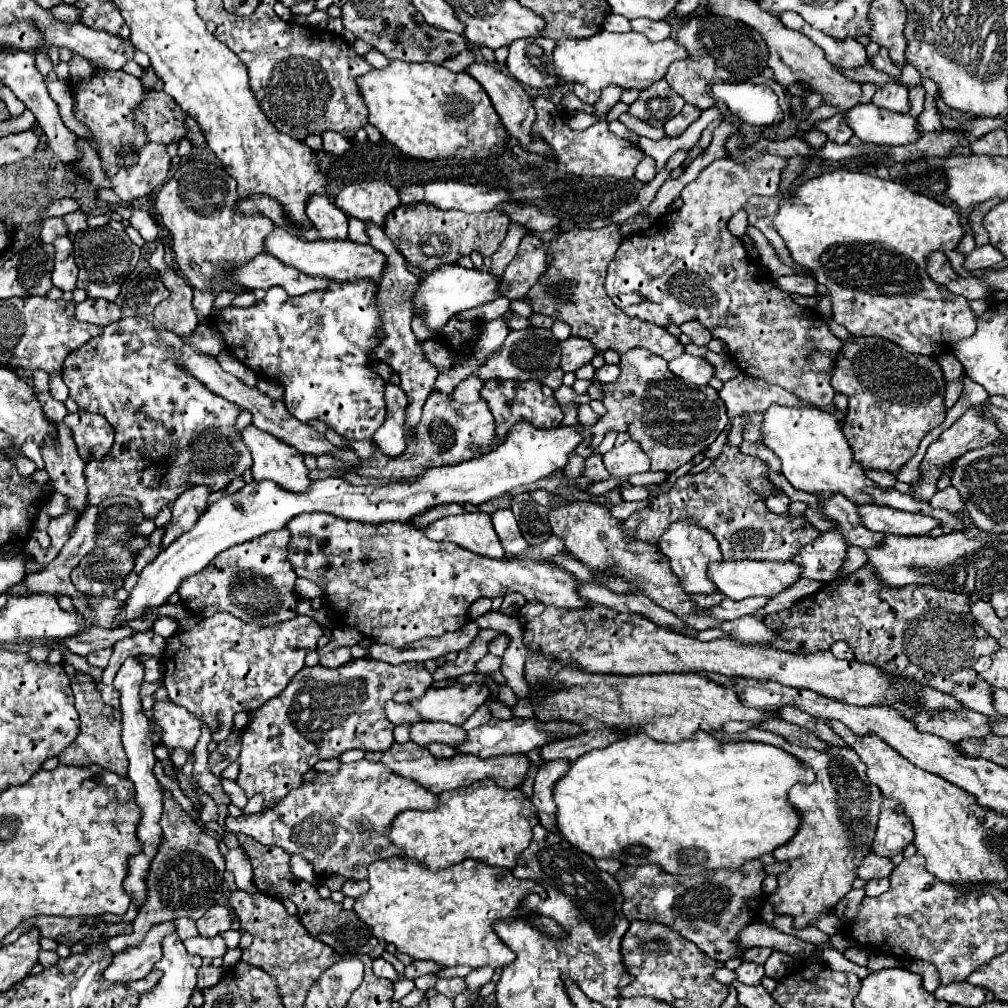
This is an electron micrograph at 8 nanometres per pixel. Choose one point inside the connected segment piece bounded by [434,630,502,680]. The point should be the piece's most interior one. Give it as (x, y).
(467, 659)

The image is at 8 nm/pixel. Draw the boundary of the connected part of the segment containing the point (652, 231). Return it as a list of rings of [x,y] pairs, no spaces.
[[[760,154],[758,158],[754,158],[754,160],[746,162],[746,164],[736,164],[736,162],[732,162],[730,158],[720,158],[720,160],[712,162],[706,170],[700,172],[700,176],[698,176],[694,182],[690,182],[690,184],[682,190],[682,194],[680,194],[682,206],[680,206],[676,212],[668,212],[668,214],[666,214],[664,218],[660,218],[654,226],[650,226],[648,232],[634,234],[634,236],[628,236],[628,238],[622,240],[622,244],[620,244],[620,248],[618,248],[618,252],[616,252],[616,256],[614,256],[614,260],[612,260],[610,266],[608,266],[606,292],[608,292],[608,296],[612,298],[612,302],[614,302],[626,316],[638,318],[638,320],[642,320],[642,322],[650,322],[650,324],[656,324],[656,326],[666,328],[666,326],[670,326],[670,324],[680,326],[680,324],[684,324],[684,322],[688,322],[688,320],[698,320],[700,324],[704,324],[704,326],[712,332],[714,338],[718,338],[718,340],[722,340],[722,342],[726,344],[726,348],[730,350],[730,354],[736,354],[736,352],[738,352],[738,360],[736,360],[736,362],[738,362],[738,366],[740,366],[748,376],[774,382],[774,384],[786,388],[788,392],[794,392],[798,398],[802,398],[802,400],[808,402],[808,404],[828,406],[828,404],[832,404],[832,400],[834,400],[834,388],[830,386],[830,378],[832,378],[832,370],[834,370],[836,356],[838,356],[838,352],[842,350],[842,340],[838,340],[838,338],[830,332],[828,322],[822,320],[818,314],[808,314],[808,318],[806,318],[804,308],[798,306],[798,304],[792,300],[790,294],[778,290],[778,288],[770,282],[770,276],[768,276],[768,272],[766,272],[764,268],[760,268],[760,282],[758,282],[758,266],[750,260],[746,248],[740,244],[740,238],[736,238],[734,234],[730,234],[730,230],[726,228],[730,216],[732,216],[734,212],[738,212],[738,210],[746,204],[746,200],[748,200],[750,196],[756,196],[756,194],[758,194],[758,196],[776,196],[776,194],[778,194],[780,174],[782,174],[784,166],[786,166],[786,158],[772,156],[772,154]]]

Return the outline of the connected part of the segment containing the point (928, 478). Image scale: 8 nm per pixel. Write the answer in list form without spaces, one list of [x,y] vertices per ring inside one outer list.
[[[966,410],[956,424],[952,424],[946,432],[940,434],[940,438],[936,442],[932,442],[928,446],[924,460],[920,462],[920,480],[910,484],[912,496],[920,502],[930,502],[930,498],[936,494],[936,484],[938,484],[938,478],[940,478],[940,470],[944,466],[948,466],[952,460],[956,460],[958,456],[962,456],[962,454],[966,454],[974,448],[984,448],[984,446],[996,442],[1000,436],[1002,436],[1000,430],[996,428],[996,424],[990,418],[982,418],[978,410]]]

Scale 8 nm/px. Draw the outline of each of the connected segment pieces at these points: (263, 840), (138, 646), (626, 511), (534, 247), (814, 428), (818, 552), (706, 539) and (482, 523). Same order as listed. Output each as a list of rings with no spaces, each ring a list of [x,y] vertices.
[[[358,760],[342,764],[336,776],[316,774],[312,780],[302,782],[272,810],[238,818],[228,816],[226,830],[252,836],[260,844],[282,846],[288,854],[302,854],[314,866],[320,880],[330,874],[340,874],[348,880],[366,880],[366,868],[372,862],[404,856],[404,850],[394,846],[388,838],[392,820],[408,808],[434,810],[436,798],[438,796],[424,790],[424,786],[392,774],[392,770],[380,766],[380,762]]]
[[[152,630],[138,632],[138,634],[130,636],[130,638],[118,640],[114,644],[114,654],[112,654],[110,662],[108,662],[108,668],[102,674],[102,682],[104,684],[112,684],[118,668],[124,664],[126,658],[140,656],[140,654],[158,658],[158,656],[164,654],[164,650],[166,650],[166,640],[162,636],[158,636],[158,634],[154,634]]]
[[[642,500],[642,502],[620,502],[620,504],[616,504],[616,506],[610,508],[610,516],[616,518],[616,520],[622,520],[622,522],[624,522],[632,512],[642,510],[642,506],[646,506],[644,500]]]
[[[526,234],[520,242],[520,250],[502,274],[510,292],[502,292],[510,300],[522,300],[528,290],[540,280],[540,274],[548,268],[548,254],[544,254],[544,242],[538,236]]]
[[[770,406],[762,424],[764,444],[780,458],[782,474],[786,480],[802,492],[808,494],[844,494],[852,498],[856,506],[874,504],[872,498],[864,492],[868,486],[880,488],[876,482],[868,480],[864,468],[852,458],[852,448],[842,434],[842,428],[834,416],[818,408],[788,408],[788,406]]]
[[[824,532],[820,538],[806,544],[800,554],[794,556],[794,562],[804,568],[802,576],[820,582],[830,582],[842,570],[846,550],[848,546],[838,532]]]
[[[674,522],[666,534],[658,542],[660,552],[668,558],[672,572],[676,574],[680,586],[688,590],[688,594],[714,594],[718,592],[716,586],[712,586],[712,580],[708,578],[708,564],[710,562],[722,562],[722,554],[718,548],[716,538],[708,530],[702,530],[698,526],[690,526],[686,522]]]
[[[464,512],[460,516],[448,516],[432,522],[424,528],[426,538],[442,542],[454,542],[464,550],[472,550],[474,554],[488,558],[502,558],[504,548],[492,528],[490,514],[484,512]]]

